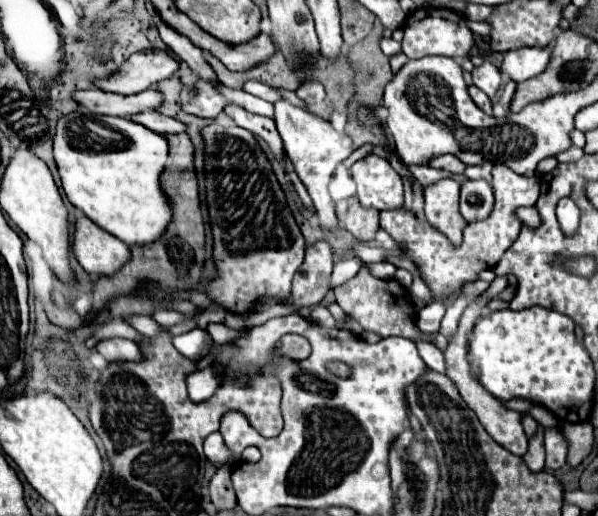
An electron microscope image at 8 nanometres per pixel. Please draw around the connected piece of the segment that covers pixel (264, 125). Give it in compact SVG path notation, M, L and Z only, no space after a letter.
M235 103L225 105L223 113L227 113L239 127L255 133L255 137L261 137L269 145L269 149L275 155L275 159L279 161L279 165L285 169L285 149L283 149L283 141L279 137L279 131L277 131L273 119L261 117L261 115L253 115L249 111L245 111L243 107L235 105Z

